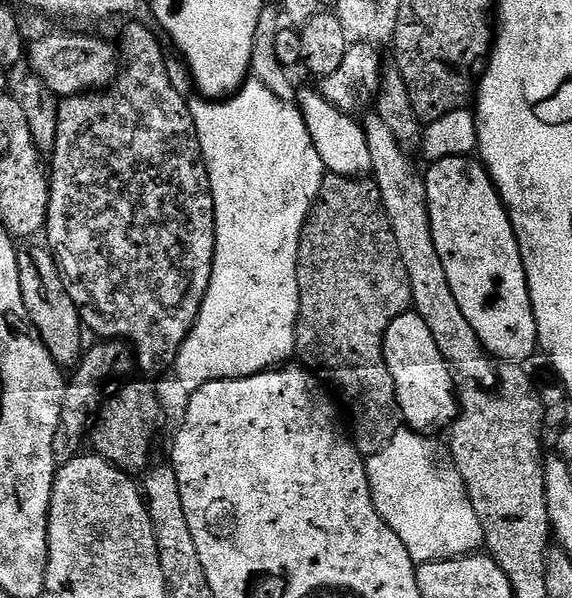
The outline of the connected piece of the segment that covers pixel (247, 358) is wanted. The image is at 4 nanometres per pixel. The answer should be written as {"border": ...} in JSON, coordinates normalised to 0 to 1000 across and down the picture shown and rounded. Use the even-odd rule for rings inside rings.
{"border":[[[437,129],[413,157],[392,167],[360,167],[350,161],[339,166],[330,171],[330,186],[365,289],[379,393],[369,475],[344,538],[318,575],[306,607],[309,639],[323,656],[355,649],[355,642],[364,639],[456,625],[462,619],[503,607],[514,597],[526,528],[519,467],[526,383],[540,366],[540,353],[547,349],[572,296],[568,276],[537,221],[524,182],[510,171],[488,167],[488,161],[481,161],[467,140],[453,140],[449,130]]]}

